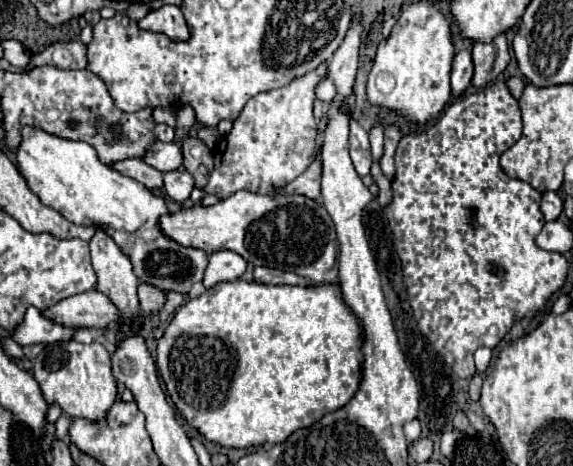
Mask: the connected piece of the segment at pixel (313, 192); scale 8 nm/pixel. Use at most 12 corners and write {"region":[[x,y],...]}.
{"region":[[322,163],[312,165],[278,193],[298,193],[308,199],[320,197]]}

